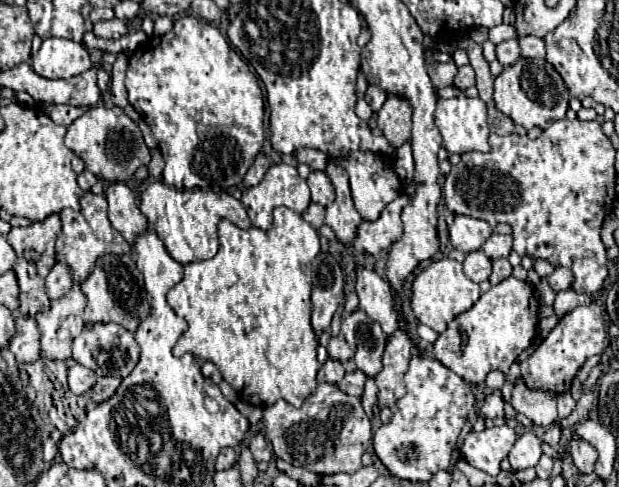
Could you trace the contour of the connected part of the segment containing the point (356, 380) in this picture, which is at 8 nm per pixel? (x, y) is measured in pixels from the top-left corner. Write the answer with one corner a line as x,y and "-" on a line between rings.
355,371
355,373
347,373
343,377
343,381
339,383
339,389
345,391
347,395
355,395
355,397
361,397
363,393
363,387
365,387
365,373
361,371

